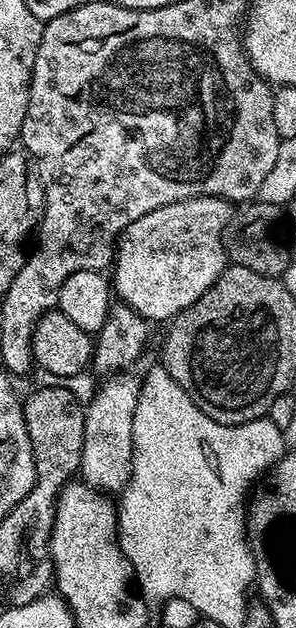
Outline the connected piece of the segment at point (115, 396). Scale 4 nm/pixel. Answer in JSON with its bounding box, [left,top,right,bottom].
[79,371,141,495]

